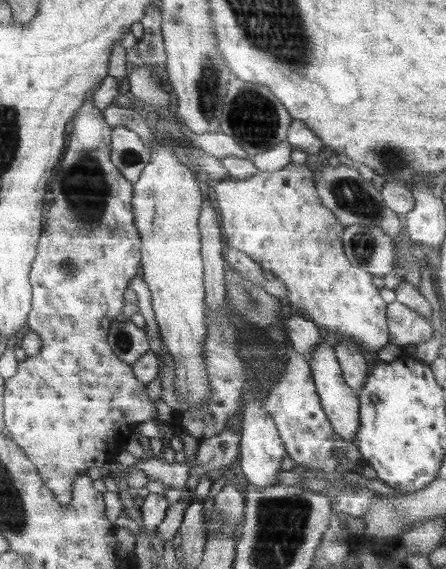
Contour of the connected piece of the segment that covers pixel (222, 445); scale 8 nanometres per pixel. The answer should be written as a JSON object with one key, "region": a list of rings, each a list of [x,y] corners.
{"region":[[[240,424],[227,428],[219,435],[204,438],[199,442],[199,448],[195,455],[195,462],[190,469],[190,480],[182,489],[184,501],[195,500],[199,477],[203,477],[211,469],[223,469],[237,459],[238,448],[242,441]]]}

